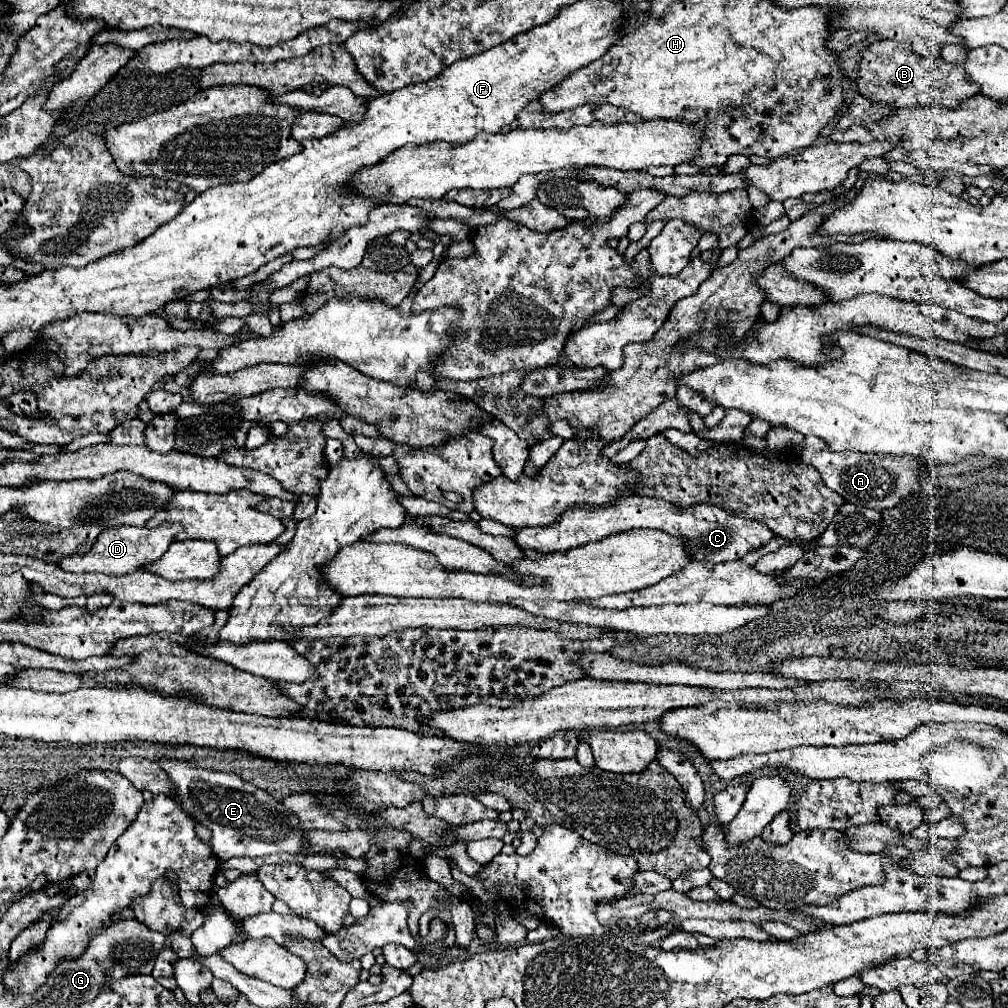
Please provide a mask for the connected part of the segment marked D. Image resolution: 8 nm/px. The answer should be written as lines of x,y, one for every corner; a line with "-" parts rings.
159,524
157,528
145,528
145,526
119,526
119,528
107,528
103,530
89,552
85,554
69,554
59,558
57,566
67,572
103,572
121,576
123,572
131,572
131,568
143,568
145,564
157,560
163,556
163,552
169,548
169,544
175,540
175,534
179,534
183,528
179,524

